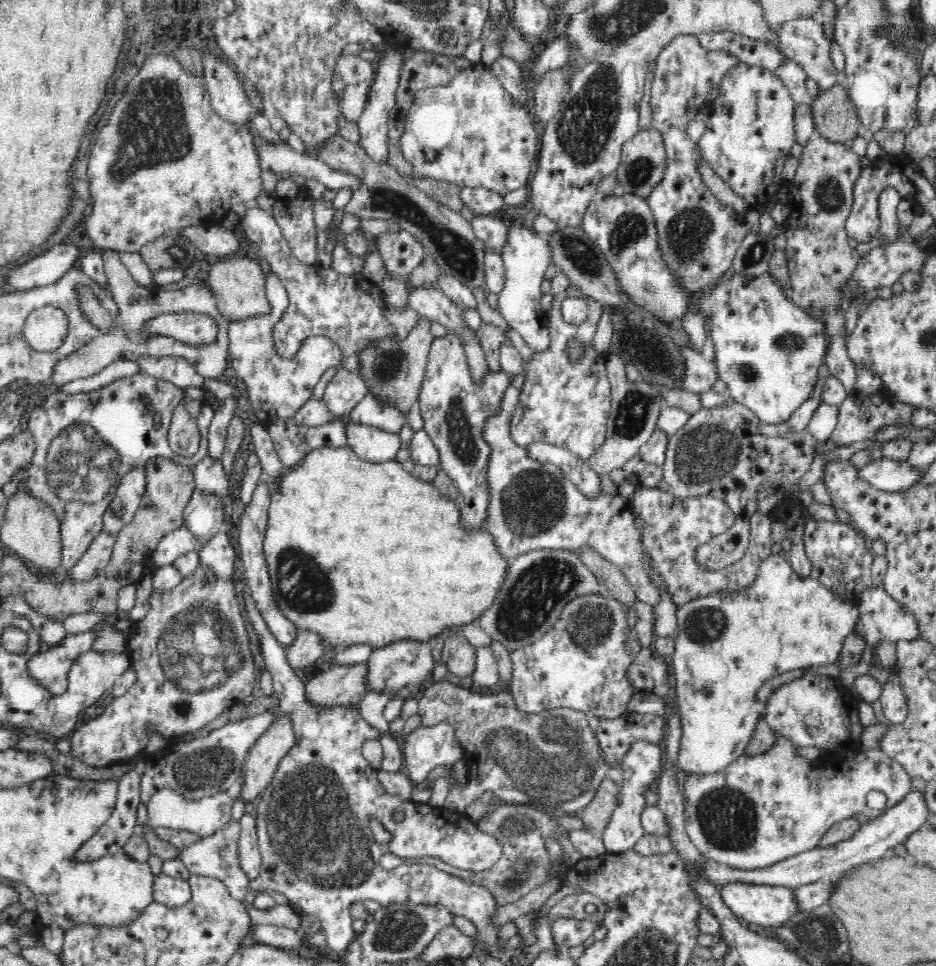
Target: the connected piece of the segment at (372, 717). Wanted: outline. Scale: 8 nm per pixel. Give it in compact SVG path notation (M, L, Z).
M409 688L402 690L400 696L380 696L379 694L364 694L356 703L356 709L359 712L360 718L363 718L372 728L376 728L381 736L391 734L389 722L386 722L383 717L383 710L388 700L398 697L404 700L410 693Z

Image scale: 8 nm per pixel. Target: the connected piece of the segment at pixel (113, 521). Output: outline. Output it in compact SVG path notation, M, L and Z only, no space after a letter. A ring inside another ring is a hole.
M145 466L131 470L122 480L117 497L109 500L109 508L104 516L103 532L116 538L122 528L131 525L138 512L145 505L148 469Z

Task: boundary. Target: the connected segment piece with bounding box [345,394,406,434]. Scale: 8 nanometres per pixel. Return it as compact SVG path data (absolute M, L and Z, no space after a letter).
M372 395L367 396L352 408L350 414L345 417L348 423L356 425L374 426L380 430L393 431L399 434L406 417L390 407L380 407Z

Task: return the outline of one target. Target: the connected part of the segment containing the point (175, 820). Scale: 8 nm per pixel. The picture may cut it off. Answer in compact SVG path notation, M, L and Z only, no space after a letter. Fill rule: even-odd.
M172 789L156 791L145 804L150 829L167 829L194 835L202 841L214 837L232 820L233 795L230 792L218 793L200 800L188 800L181 792Z

